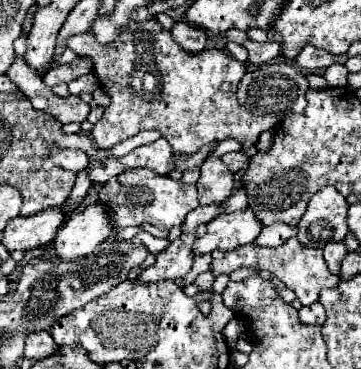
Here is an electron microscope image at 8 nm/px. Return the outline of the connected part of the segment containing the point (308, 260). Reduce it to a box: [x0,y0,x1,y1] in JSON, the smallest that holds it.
[213,237,339,305]

